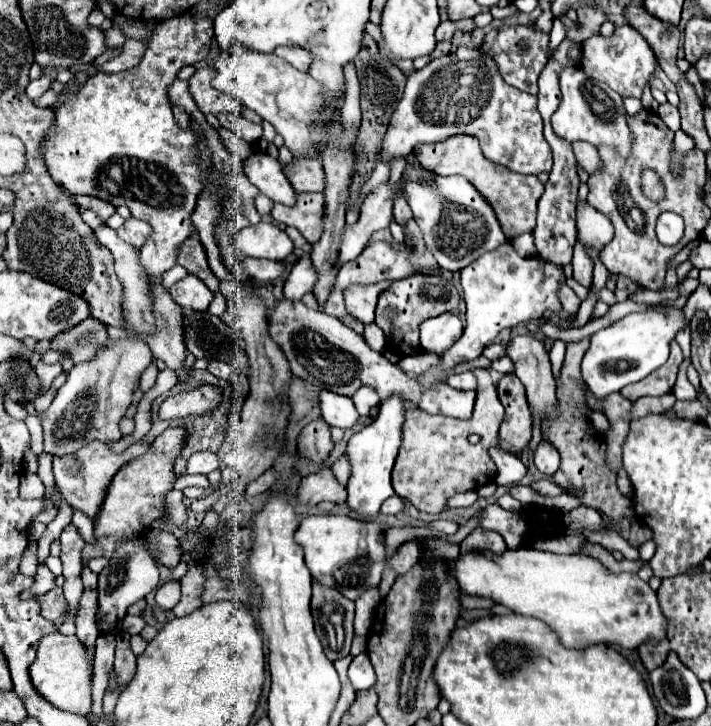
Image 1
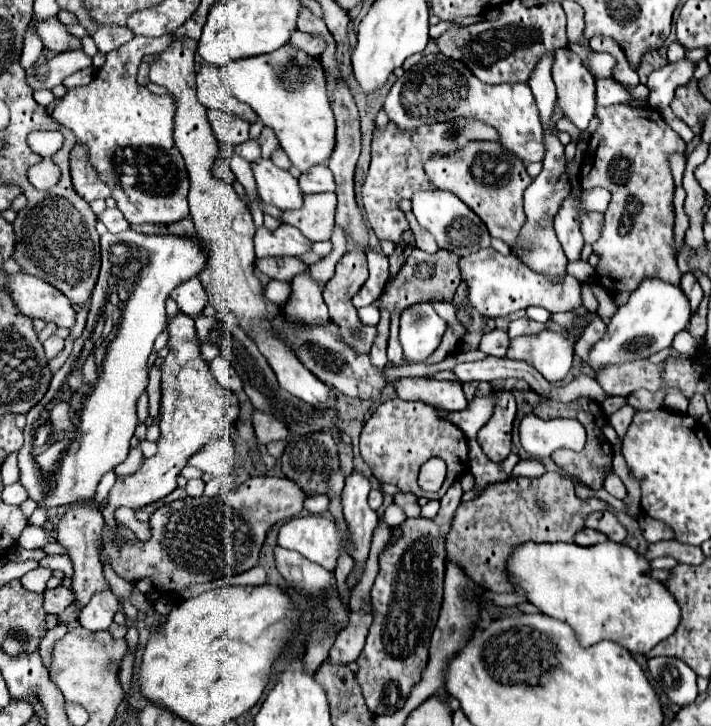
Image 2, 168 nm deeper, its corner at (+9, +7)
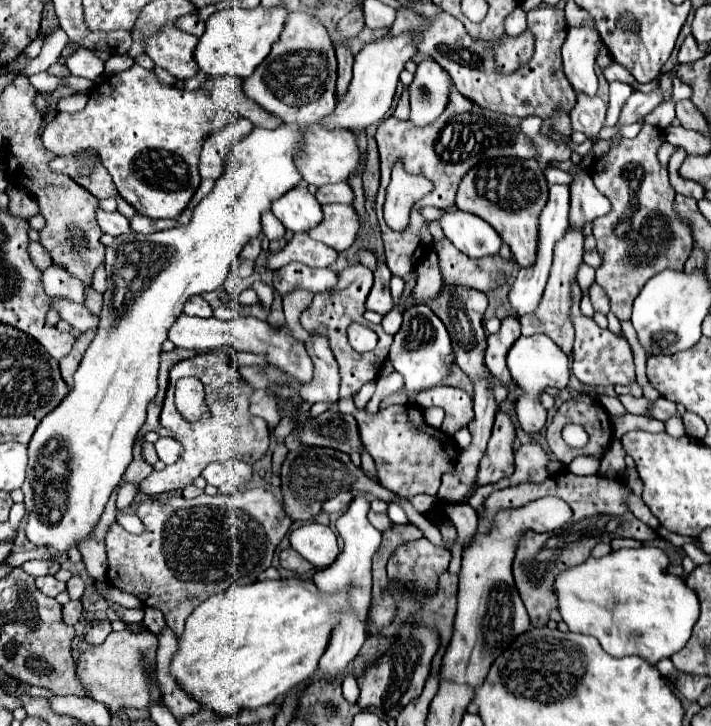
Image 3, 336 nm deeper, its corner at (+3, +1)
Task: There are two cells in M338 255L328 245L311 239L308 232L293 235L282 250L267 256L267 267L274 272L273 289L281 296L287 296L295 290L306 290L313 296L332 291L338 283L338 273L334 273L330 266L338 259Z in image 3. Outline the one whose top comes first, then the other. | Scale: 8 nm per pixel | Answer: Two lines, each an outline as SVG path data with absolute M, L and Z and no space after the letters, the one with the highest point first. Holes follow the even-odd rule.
M308 232L297 233L292 236L291 241L287 241L282 250L268 254L267 267L277 271L289 263L302 263L311 268L330 268L338 259L338 255L339 253L328 245L311 239Z
M289 263L273 272L273 289L281 296L295 290L306 290L315 296L332 291L338 283L338 273L332 269L311 268L302 263Z

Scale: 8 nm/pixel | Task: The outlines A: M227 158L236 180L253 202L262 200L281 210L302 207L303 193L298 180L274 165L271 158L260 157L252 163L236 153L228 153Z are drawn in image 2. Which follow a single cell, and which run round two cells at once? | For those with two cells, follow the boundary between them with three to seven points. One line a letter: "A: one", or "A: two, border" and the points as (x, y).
A: two, border (251, 163), (250, 168), (259, 199)

